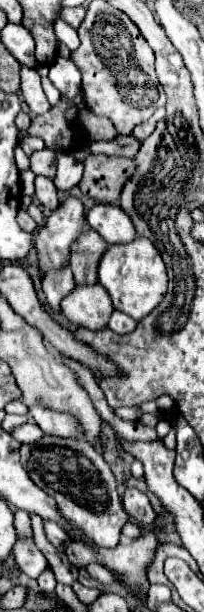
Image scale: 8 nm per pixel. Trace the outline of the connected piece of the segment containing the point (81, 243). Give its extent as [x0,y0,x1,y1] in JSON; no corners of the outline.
[70,229,108,285]

